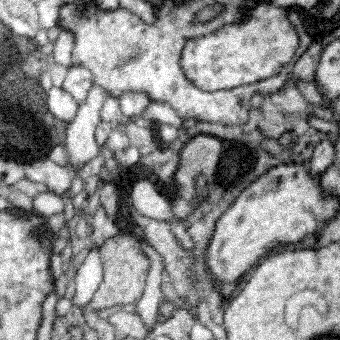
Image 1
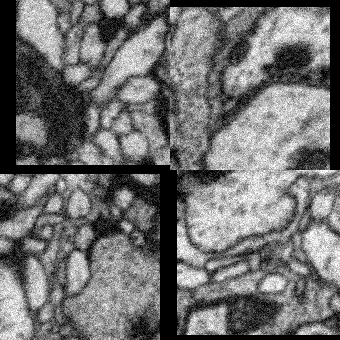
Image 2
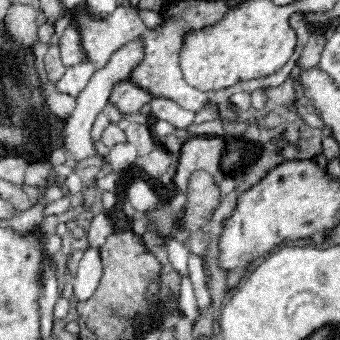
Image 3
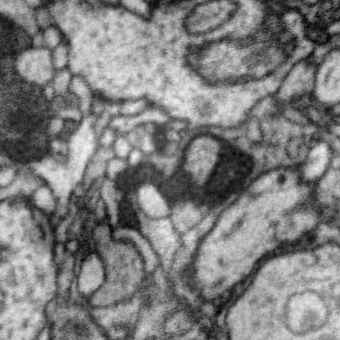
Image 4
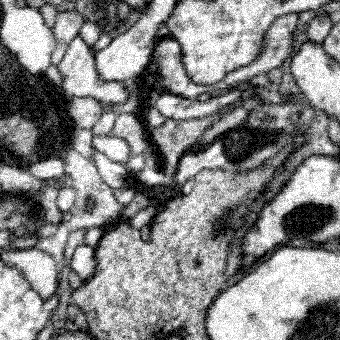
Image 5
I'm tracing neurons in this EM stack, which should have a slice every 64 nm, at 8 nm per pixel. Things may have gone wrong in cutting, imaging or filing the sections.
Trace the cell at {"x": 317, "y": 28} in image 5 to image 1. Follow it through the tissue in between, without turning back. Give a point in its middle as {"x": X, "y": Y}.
{"x": 306, "y": 68}

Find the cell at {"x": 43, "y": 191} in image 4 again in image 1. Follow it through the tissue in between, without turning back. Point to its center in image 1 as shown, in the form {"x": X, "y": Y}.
{"x": 47, "y": 204}

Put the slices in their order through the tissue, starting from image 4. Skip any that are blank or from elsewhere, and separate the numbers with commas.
4, 1, 3, 2, 5

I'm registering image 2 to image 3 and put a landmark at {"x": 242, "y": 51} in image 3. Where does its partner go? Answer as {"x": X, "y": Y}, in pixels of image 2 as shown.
{"x": 248, "y": 215}

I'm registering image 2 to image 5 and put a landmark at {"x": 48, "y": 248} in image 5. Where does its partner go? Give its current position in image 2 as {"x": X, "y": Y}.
{"x": 38, "y": 251}

